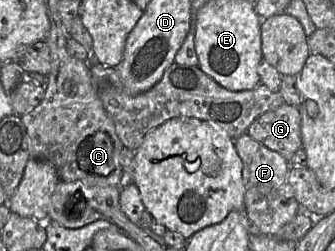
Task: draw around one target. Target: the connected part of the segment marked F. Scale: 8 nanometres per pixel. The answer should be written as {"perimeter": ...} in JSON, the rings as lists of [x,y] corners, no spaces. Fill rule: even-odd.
{"perimeter":[[[247,133],[234,139],[235,149],[242,160],[245,184],[244,212],[249,220],[249,235],[277,235],[279,230],[299,212],[300,204],[288,183],[290,163],[276,151],[268,149]]]}

